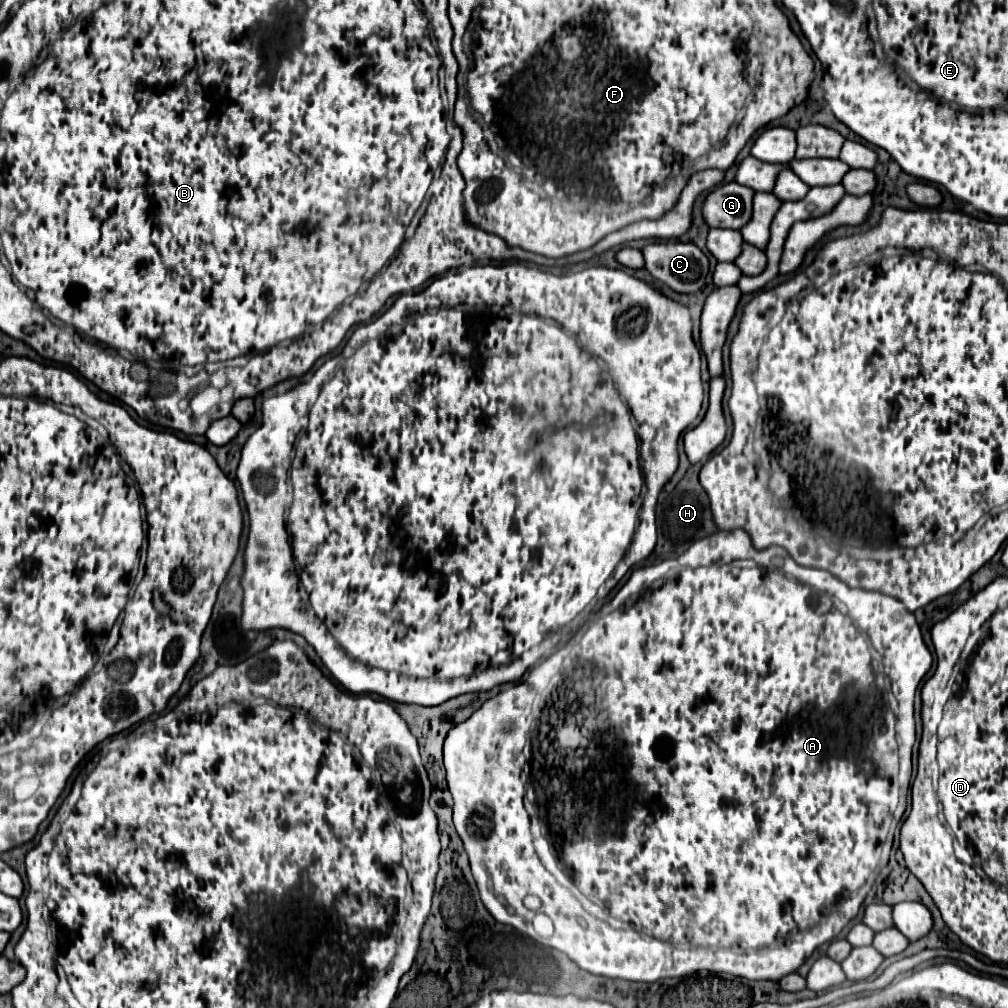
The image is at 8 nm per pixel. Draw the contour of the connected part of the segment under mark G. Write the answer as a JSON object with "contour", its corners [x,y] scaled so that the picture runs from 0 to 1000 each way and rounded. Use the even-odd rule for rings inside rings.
{"contour":[[[722,182],[704,189],[696,201],[696,215],[702,225],[734,227],[746,215],[746,193],[748,189]]]}

